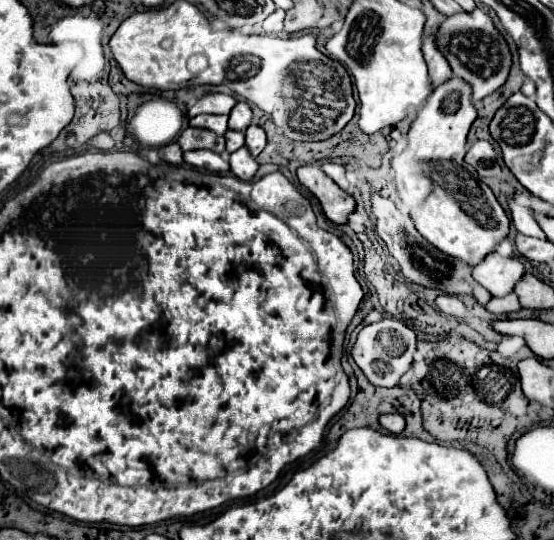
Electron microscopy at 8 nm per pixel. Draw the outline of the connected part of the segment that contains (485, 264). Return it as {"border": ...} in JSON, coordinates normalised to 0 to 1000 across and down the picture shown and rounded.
{"border":[[[899,469],[881,472],[866,491],[852,498],[856,517],[884,539],[892,550],[913,550],[928,539],[928,524],[949,506],[946,491],[931,476],[906,476]]]}

